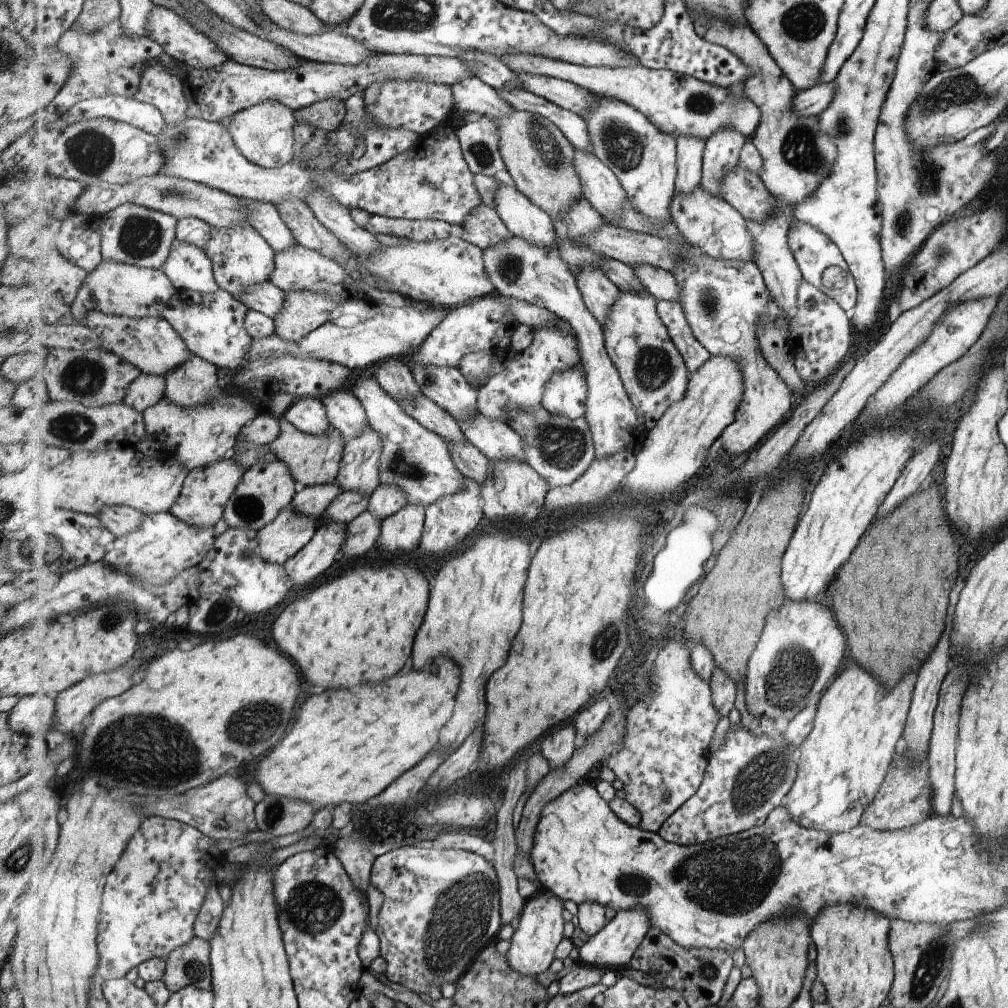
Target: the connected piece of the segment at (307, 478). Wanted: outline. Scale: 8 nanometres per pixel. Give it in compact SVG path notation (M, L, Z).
M282 415L279 419L282 432L269 446L279 459L283 459L291 467L299 486L327 484L337 480L347 443L343 433L331 427L322 435L309 434L300 431L285 416Z

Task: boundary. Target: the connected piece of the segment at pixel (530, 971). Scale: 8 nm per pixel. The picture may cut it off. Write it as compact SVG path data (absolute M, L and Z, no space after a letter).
M543 888L530 896L522 910L518 927L511 938L511 947L508 953L510 965L524 975L541 975L551 968L555 960L556 950L565 938L565 906L563 899L555 893Z

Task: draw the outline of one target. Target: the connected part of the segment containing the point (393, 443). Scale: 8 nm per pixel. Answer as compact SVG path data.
M365 370L351 380L353 392L366 408L370 426L383 439L384 451L380 460L380 482L400 486L408 496L408 502L425 508L442 496L453 494L466 486L464 474L453 462L448 444L437 434L415 420L400 402L395 400L379 381Z

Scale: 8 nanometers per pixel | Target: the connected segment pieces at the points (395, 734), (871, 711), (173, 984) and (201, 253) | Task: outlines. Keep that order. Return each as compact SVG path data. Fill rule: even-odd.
M441 656L423 672L403 670L391 680L361 684L359 690L329 690L311 696L291 734L261 762L257 783L265 796L301 798L315 806L369 803L439 744L439 734L453 716L459 684L461 668ZM363 778L369 782L363 784Z
M855 664L841 672L839 680L827 688L821 704L817 703L815 728L799 748L799 780L785 800L785 806L799 824L832 833L847 832L861 824L866 808L876 799L887 770L894 764L893 756L898 752L909 714L913 678L915 674L907 674L895 692L885 692L875 676Z
M195 936L190 943L171 952L163 980L172 993L189 985L212 990L211 949L210 941Z
M179 237L174 240L170 258L163 266L167 276L179 291L212 293L220 289L214 264L203 247L189 244Z

